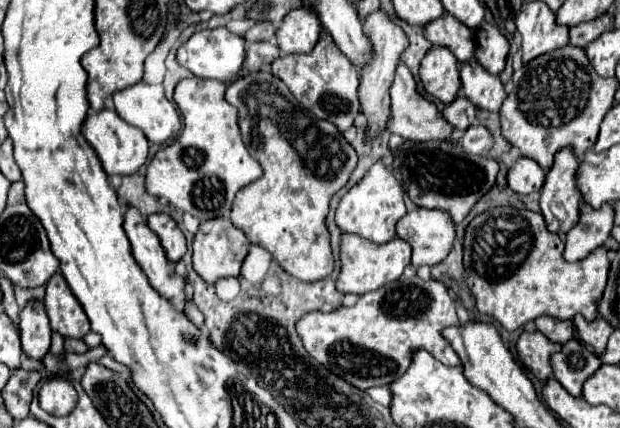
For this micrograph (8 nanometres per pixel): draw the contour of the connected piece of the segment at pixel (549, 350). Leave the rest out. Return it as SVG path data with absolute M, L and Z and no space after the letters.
M523 332L517 342L519 360L523 366L533 372L541 382L547 382L553 376L551 356L561 352L561 344L549 342L541 332Z

